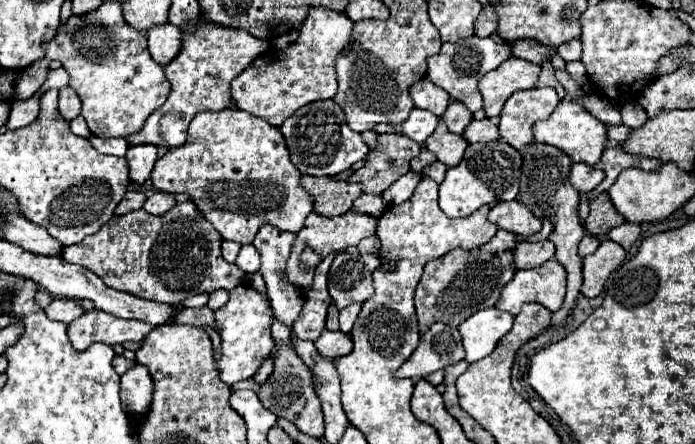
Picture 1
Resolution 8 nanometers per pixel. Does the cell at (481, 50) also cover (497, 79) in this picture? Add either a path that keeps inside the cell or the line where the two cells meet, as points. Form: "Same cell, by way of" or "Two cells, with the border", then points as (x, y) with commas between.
Two cells, with the border (483, 108), (483, 96), (478, 88), (480, 78), (484, 74), (498, 68), (508, 58), (513, 57)

